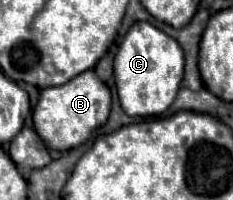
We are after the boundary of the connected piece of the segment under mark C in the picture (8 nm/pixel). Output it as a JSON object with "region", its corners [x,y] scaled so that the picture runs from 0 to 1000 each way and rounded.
{"region":[[[584,105],[541,165],[515,255],[489,295],[489,385],[524,545],[558,585],[695,575],[747,505],[790,365],[790,265],[755,195],[644,125],[635,105]]]}

